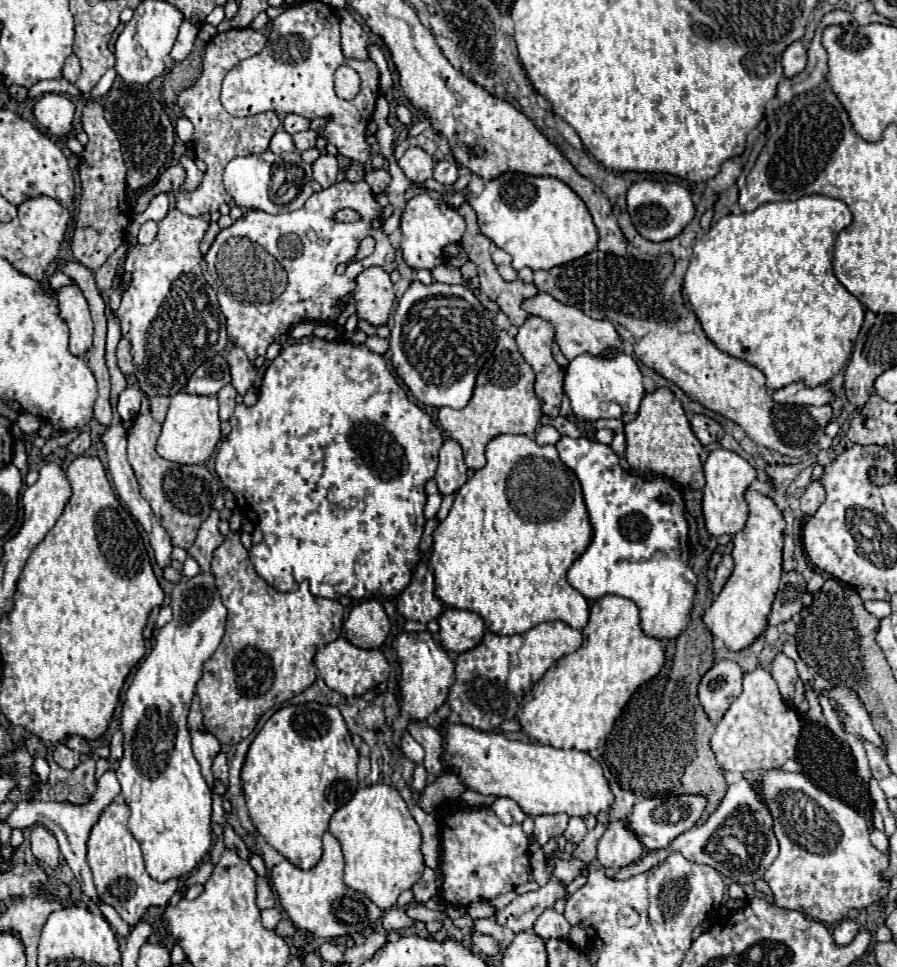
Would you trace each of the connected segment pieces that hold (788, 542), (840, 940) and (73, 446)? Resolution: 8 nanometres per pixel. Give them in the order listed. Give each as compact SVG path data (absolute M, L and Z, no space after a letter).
M786 536L786 540L784 540L782 558L784 572L790 572L790 570L796 568L796 558L794 558L794 540L792 540L792 536Z
M844 918L844 920L840 920L838 924L836 924L836 928L834 928L834 940L836 940L836 944L840 944L840 946L844 946L844 944L850 944L852 940L854 940L854 936L858 934L858 926L856 926L856 922L854 920L850 920L850 918Z
M82 432L74 442L70 442L70 444L68 444L68 450L70 450L72 454L76 454L76 456L82 456L82 454L86 454L86 452L88 452L90 444L92 444L90 434L88 434L88 432Z

